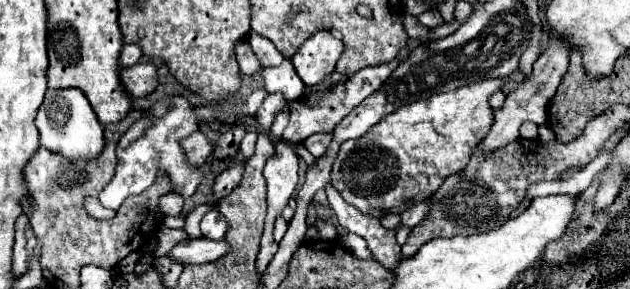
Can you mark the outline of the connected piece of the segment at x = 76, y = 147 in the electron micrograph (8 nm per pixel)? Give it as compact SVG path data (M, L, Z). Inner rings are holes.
M47 90L45 100L37 112L35 126L41 134L41 146L55 150L57 154L65 158L97 158L105 146L103 138L103 126L99 124L95 112L91 110L91 104L87 102L85 94L81 90Z

